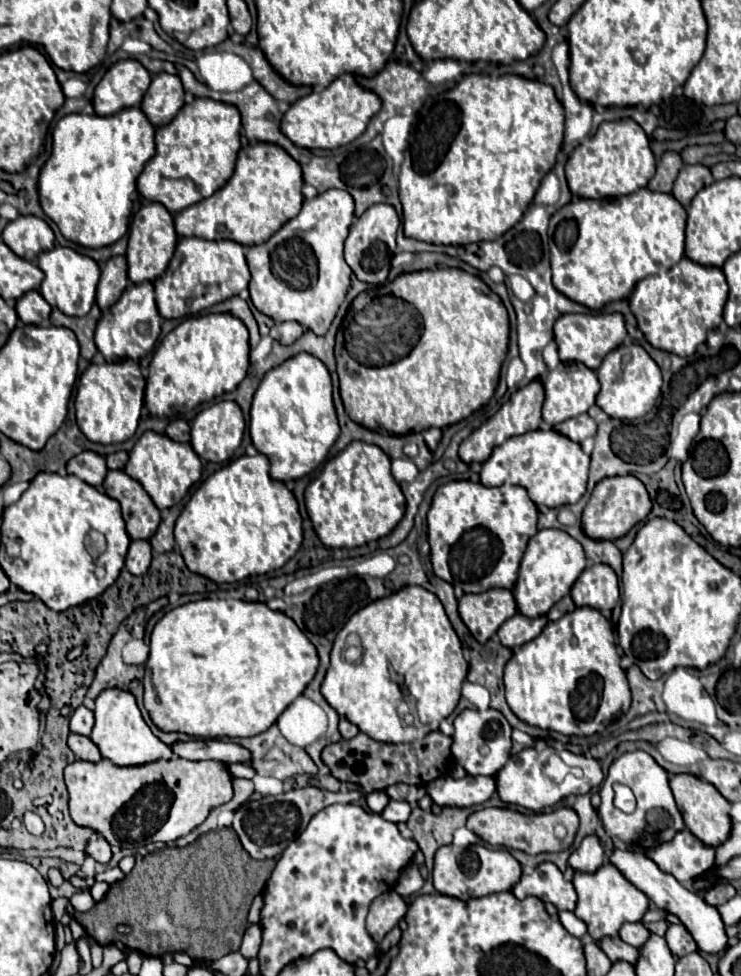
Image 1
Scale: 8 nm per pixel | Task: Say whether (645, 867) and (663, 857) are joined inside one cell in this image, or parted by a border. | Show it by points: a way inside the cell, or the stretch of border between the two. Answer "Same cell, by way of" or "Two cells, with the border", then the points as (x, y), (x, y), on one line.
Two cells, with the border (642, 849), (663, 872), (674, 876), (682, 885), (689, 886)

